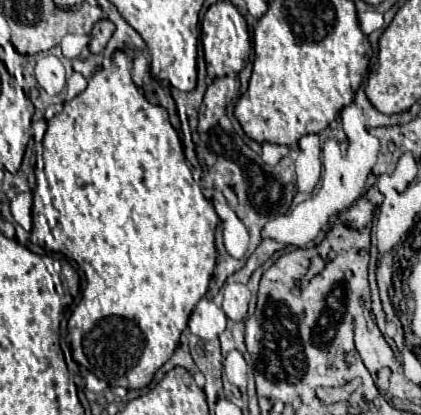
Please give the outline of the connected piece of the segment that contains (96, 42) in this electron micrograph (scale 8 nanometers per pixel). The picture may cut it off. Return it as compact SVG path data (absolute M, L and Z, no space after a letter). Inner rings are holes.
M110 19L98 21L92 27L92 33L90 33L90 51L92 53L102 53L102 49L108 43L108 39L112 37L112 33L114 33L114 23Z

